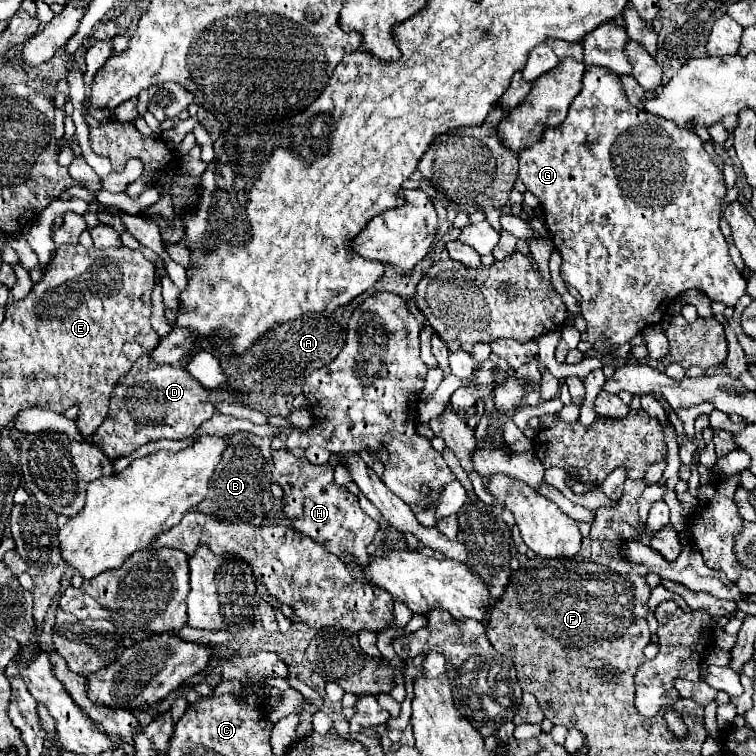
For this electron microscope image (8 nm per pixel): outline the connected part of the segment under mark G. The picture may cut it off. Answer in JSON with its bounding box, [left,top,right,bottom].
[519,67,745,345]

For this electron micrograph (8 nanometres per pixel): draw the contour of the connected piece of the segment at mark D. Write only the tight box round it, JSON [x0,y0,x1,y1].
[93,355,215,459]

